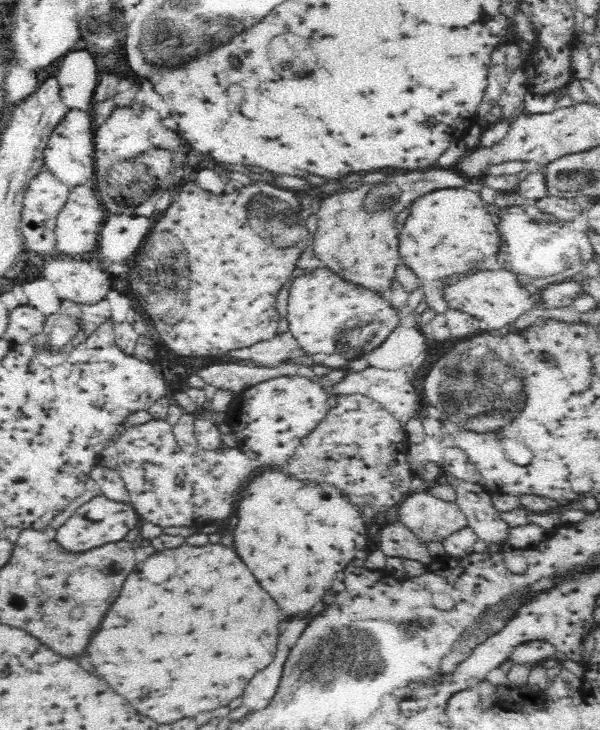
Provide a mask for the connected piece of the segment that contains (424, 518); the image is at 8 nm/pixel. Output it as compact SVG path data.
M423 489L406 496L392 516L398 517L408 530L432 548L448 535L469 528L468 520L458 504L446 504L428 497Z

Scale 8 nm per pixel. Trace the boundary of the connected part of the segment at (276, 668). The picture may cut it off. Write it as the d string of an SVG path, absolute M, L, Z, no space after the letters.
M280 642L276 660L268 668L264 668L262 672L258 672L258 676L254 676L248 682L248 686L244 688L238 704L243 705L250 711L260 710L272 700L277 683L280 682L280 662L284 662L284 654L288 654L288 648Z

